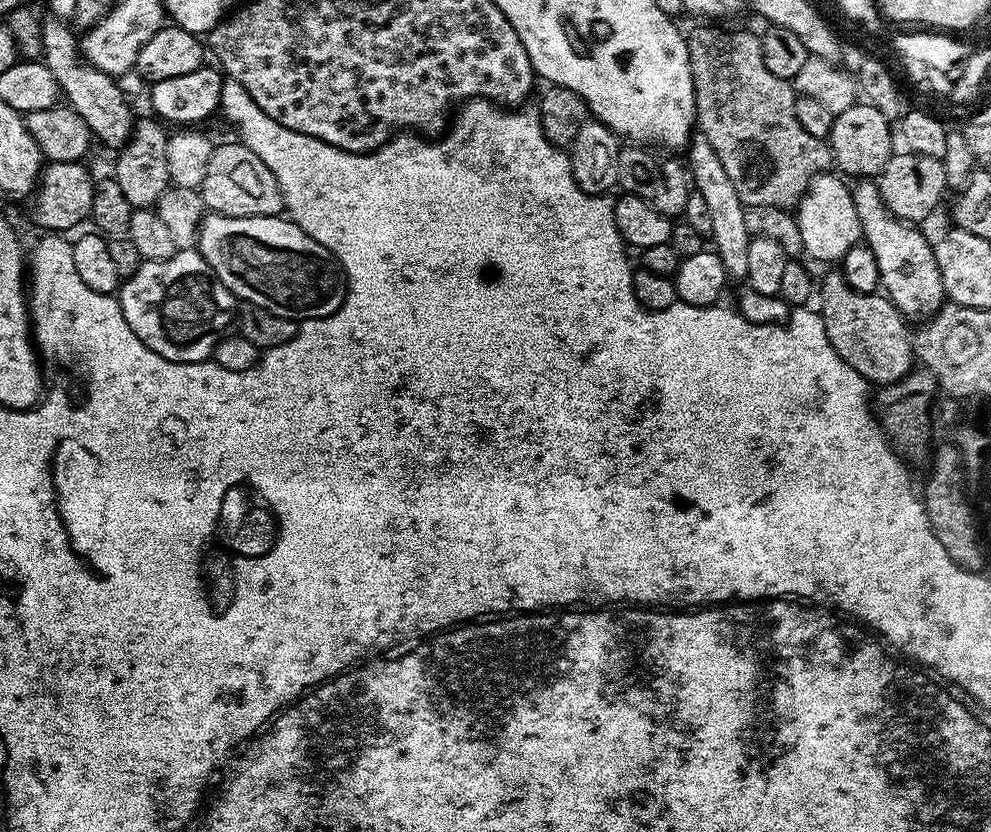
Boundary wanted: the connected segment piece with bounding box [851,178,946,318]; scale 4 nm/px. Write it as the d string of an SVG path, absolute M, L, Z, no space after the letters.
M864 178L851 185L854 210L858 210L860 235L863 243L878 258L878 274L883 295L887 296L901 316L931 318L944 307L946 297L942 286L942 274L938 274L938 262L933 241L927 240L913 226L892 216L882 202L880 186L875 179Z

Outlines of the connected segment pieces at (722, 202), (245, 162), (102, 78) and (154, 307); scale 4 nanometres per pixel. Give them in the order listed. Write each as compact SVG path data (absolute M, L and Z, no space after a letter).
M693 135L687 145L687 152L686 167L690 173L691 183L694 185L694 191L702 194L702 198L706 198L710 209L711 247L722 260L726 276L733 281L734 279L743 281L749 269L749 249L754 237L746 230L744 212L746 205L742 202L742 198L738 198L738 190L734 190L734 182L730 182L730 177L726 175L726 170L722 167L722 158L714 154L714 146L710 146L705 136Z
M217 143L210 154L210 166L206 166L206 178L202 178L199 189L209 213L234 218L251 216L279 216L285 211L284 195L278 186L278 178L245 144Z
M51 14L43 17L42 63L50 70L50 74L54 74L67 105L84 118L93 137L113 150L118 150L132 136L136 114L133 114L129 104L125 101L128 100L128 96L121 90L117 77L107 76L105 72L98 70L93 64L83 59L78 47L77 33L71 27L68 29L64 24L67 23L61 17Z
M177 250L170 258L165 260L146 260L141 263L140 268L133 276L127 277L121 283L118 289L118 299L120 301L120 309L126 318L126 322L130 326L130 330L134 330L134 334L143 344L150 350L154 350L154 354L162 354L162 358L174 362L175 364L185 364L186 362L202 362L209 359L216 351L216 345L220 343L222 337L229 331L228 328L233 327L234 321L238 316L238 301L232 295L232 291L224 285L221 280L216 277L214 270L206 262L206 258L199 250Z

